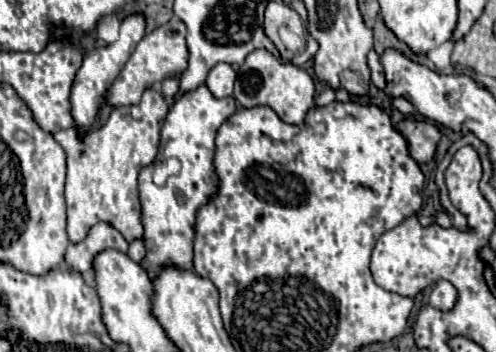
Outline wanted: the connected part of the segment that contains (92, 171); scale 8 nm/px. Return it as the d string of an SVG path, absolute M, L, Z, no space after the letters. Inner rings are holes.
M148 88L136 106L118 106L112 110L108 122L100 128L86 132L76 126L58 130L54 140L64 148L68 156L66 176L66 206L68 206L68 238L80 242L88 230L104 220L112 224L120 234L132 242L144 234L142 204L138 198L138 174L142 168L154 164L160 142L160 126L168 114L170 104L166 98Z

